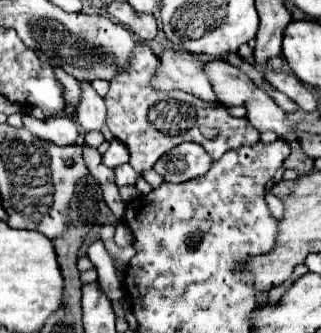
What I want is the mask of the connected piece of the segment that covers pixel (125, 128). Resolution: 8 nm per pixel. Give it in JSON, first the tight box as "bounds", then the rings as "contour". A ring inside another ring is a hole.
{"bounds":[105,42,259,174],"contour":[[[135,42],[129,66],[111,78],[111,88],[105,96],[107,126],[113,132],[113,136],[129,148],[129,154],[131,154],[129,164],[139,174],[151,170],[155,166],[155,162],[167,150],[171,150],[187,140],[201,144],[213,160],[219,160],[229,150],[235,150],[241,146],[253,146],[259,142],[259,130],[255,126],[251,126],[251,122],[247,122],[247,120],[233,118],[229,114],[229,108],[223,106],[221,102],[213,104],[213,102],[199,100],[199,98],[179,92],[179,90],[155,92],[149,82],[151,74],[155,72],[155,66],[159,66],[159,62],[157,62],[157,56],[153,54],[153,50],[143,42]],[[205,124],[219,128],[221,136],[217,140],[203,138],[199,128]]]}

